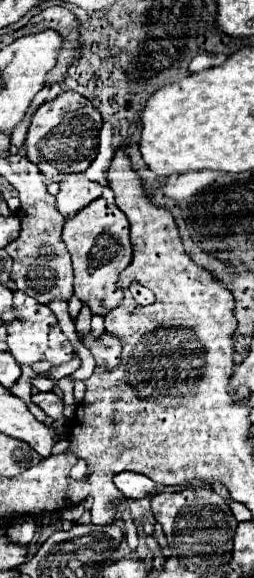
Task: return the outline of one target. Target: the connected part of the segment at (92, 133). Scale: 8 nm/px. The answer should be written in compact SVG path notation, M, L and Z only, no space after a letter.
M73 91L61 93L55 101L41 105L33 115L25 139L27 159L35 163L39 171L47 177L55 177L61 173L81 173L91 165L97 155L101 125L101 115L89 99Z

